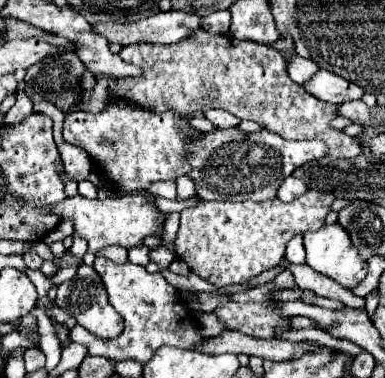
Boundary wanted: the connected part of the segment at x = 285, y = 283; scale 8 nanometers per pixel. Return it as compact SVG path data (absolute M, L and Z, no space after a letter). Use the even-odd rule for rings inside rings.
M283 271L283 273L275 275L275 279L271 279L271 283L273 283L277 289L293 289L293 291L299 289L297 283L295 283L295 279L293 279L293 275L291 275L291 271Z

